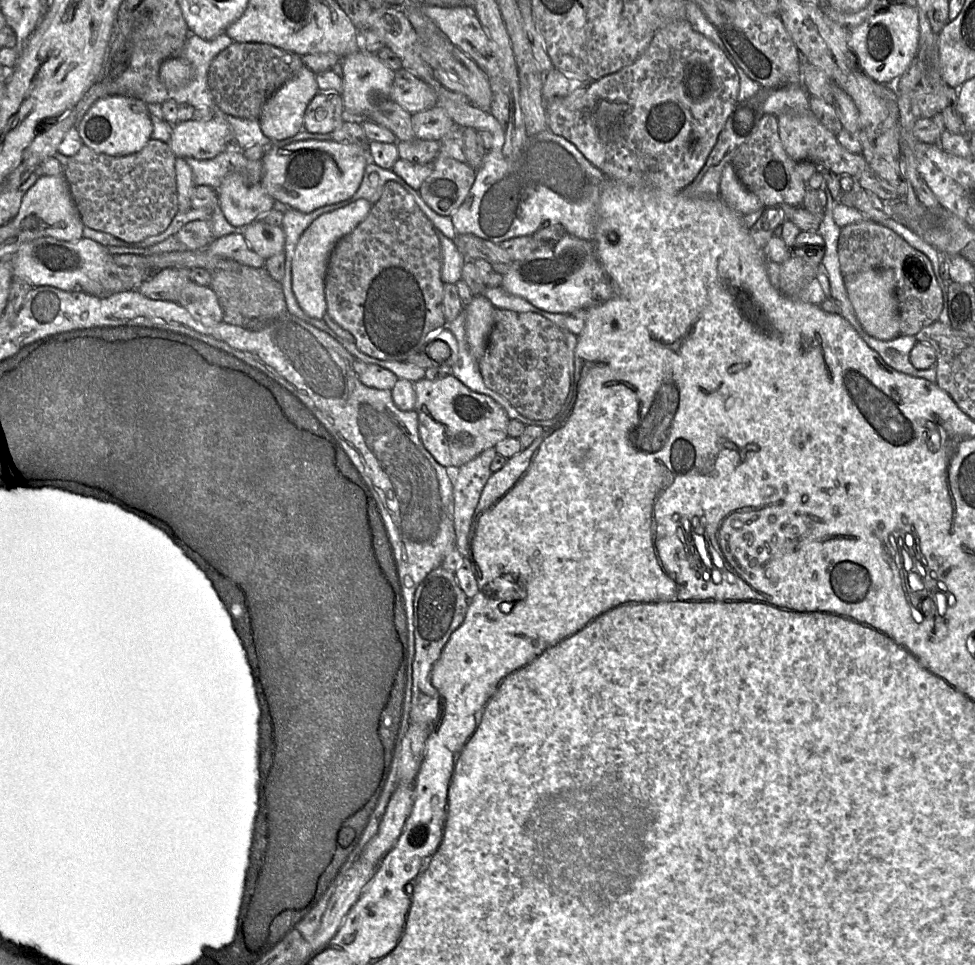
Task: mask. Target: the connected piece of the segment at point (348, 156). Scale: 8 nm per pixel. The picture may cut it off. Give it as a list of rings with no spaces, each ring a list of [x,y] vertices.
[[[304,140],[283,147],[266,148],[261,184],[275,200],[302,213],[351,198],[359,189],[370,162],[367,149],[334,141]]]

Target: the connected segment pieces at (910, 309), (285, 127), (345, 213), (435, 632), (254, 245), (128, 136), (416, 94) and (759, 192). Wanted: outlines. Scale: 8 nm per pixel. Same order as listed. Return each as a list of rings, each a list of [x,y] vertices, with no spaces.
[[[870,219],[846,225],[841,229],[838,238],[838,259],[844,285],[855,275],[871,269],[892,269],[896,278],[895,294],[900,314],[900,336],[916,335],[922,328],[938,321],[943,309],[943,293],[938,284],[930,259],[912,247],[901,236],[891,229]]]
[[[304,65],[263,106],[258,119],[263,134],[273,141],[298,134],[304,129],[305,110],[319,92],[316,74]]]
[[[359,199],[343,208],[321,215],[301,236],[292,261],[292,289],[299,306],[309,317],[323,319],[327,313],[325,276],[330,254],[337,242],[366,218],[371,208],[369,201]]]
[[[438,567],[421,582],[414,596],[414,647],[412,677],[416,679],[416,689],[412,691],[411,704],[426,708],[441,708],[441,695],[431,683],[431,673],[435,663],[454,631],[464,621],[469,601],[459,586],[455,572]]]
[[[259,219],[239,230],[250,248],[265,260],[284,251],[286,238],[281,226],[271,226]]]
[[[108,95],[97,99],[77,125],[82,143],[92,151],[109,156],[139,152],[151,139],[153,131],[147,104],[135,97]]]
[[[404,68],[395,71],[391,100],[409,113],[432,109],[438,99],[436,91],[419,77]]]
[[[764,114],[747,142],[741,145],[732,160],[735,173],[742,184],[758,196],[765,207],[780,204],[802,207],[806,183],[796,172],[796,163],[785,151],[779,135],[778,116]]]

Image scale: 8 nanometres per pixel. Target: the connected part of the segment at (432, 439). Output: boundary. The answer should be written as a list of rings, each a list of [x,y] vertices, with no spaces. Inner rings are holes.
[[[452,374],[440,380],[430,381],[425,378],[414,382],[415,408],[418,417],[418,433],[424,448],[442,466],[451,473],[463,466],[482,451],[494,448],[496,444],[508,437],[507,428],[510,418],[505,410],[491,397],[474,392],[466,387]]]

